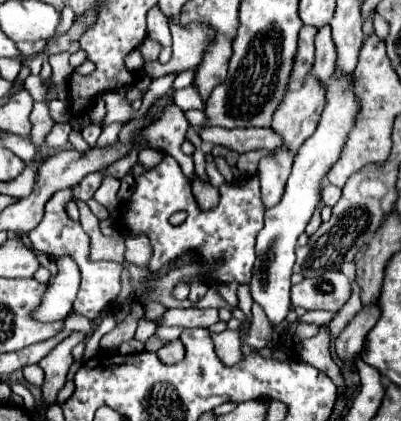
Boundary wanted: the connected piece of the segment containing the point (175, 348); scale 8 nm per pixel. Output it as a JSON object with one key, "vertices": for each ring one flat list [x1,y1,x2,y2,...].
{"vertices":[[172,340,168,346,160,348,156,354,164,364,176,364,184,358,184,346,180,340]]}

